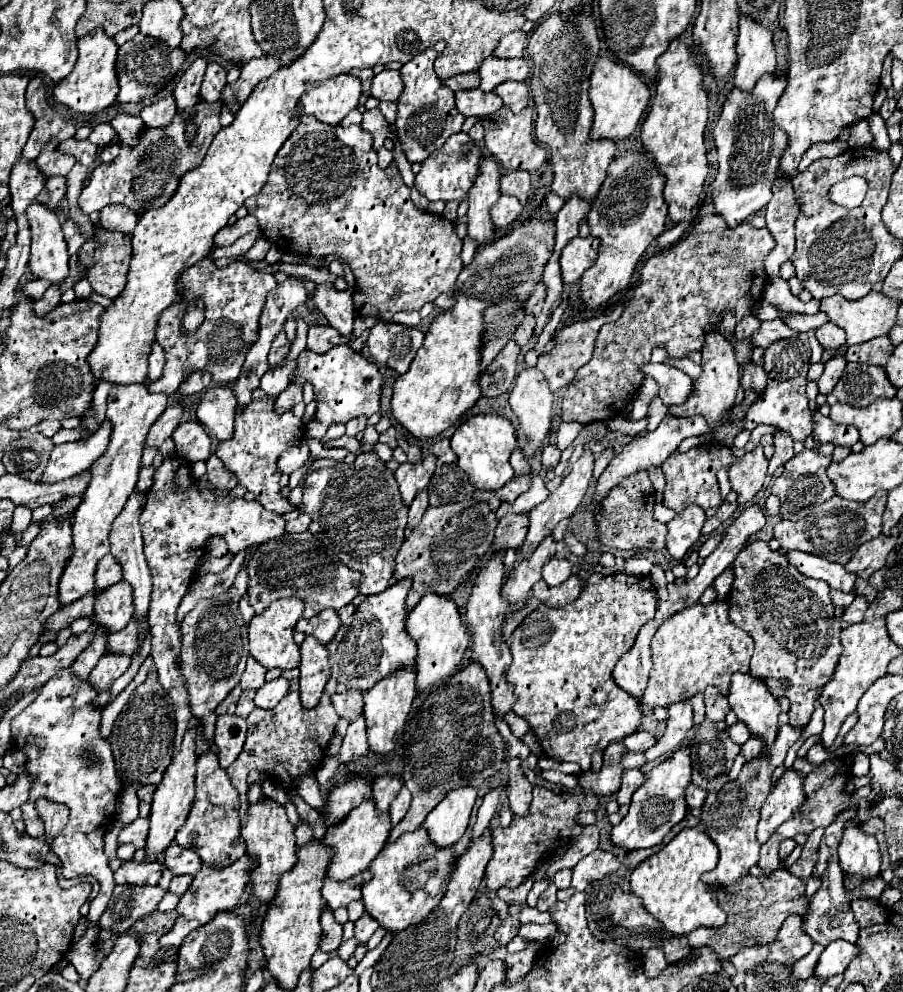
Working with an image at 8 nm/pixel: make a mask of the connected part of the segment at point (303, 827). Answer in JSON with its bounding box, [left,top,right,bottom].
[295,820,313,847]

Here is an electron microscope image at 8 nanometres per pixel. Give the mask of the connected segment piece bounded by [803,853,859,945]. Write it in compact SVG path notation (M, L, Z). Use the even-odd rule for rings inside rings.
M837 853L829 859L829 867L825 871L825 875L821 877L823 885L821 889L811 897L811 907L807 911L807 917L803 917L803 929L805 933L815 941L815 943L821 943L821 945L829 945L831 941L835 939L845 939L845 941L851 941L855 943L857 941L857 935L859 935L859 925L849 909L849 903L845 899L845 885L843 885L843 873L841 873L841 867L839 867L839 859L837 859ZM839 919L839 927L833 927L833 921Z

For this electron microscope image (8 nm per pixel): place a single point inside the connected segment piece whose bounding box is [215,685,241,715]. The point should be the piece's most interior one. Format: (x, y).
(227, 705)

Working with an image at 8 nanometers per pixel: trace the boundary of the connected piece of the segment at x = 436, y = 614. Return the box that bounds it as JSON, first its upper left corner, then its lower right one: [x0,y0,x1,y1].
[405,589,469,691]

